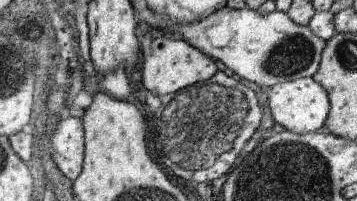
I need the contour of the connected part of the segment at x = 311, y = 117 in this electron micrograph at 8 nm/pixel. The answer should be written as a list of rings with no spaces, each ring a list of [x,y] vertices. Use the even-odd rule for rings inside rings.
[[[312,77],[292,78],[289,82],[276,84],[268,91],[268,104],[276,123],[282,125],[286,131],[300,135],[323,130],[331,111],[327,90]]]

